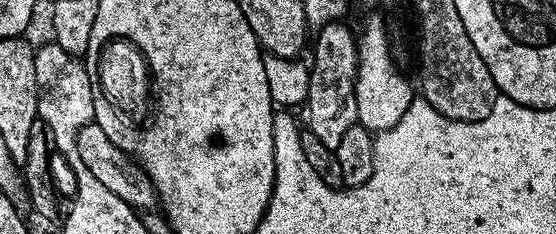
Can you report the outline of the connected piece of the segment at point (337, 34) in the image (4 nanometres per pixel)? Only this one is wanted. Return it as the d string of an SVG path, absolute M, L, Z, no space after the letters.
M335 21L317 28L318 40L314 43L314 61L309 64L311 87L304 104L308 129L320 137L324 145L333 151L340 145L344 133L358 123L356 101L356 77L358 76L358 41L355 32L345 27L345 22Z

